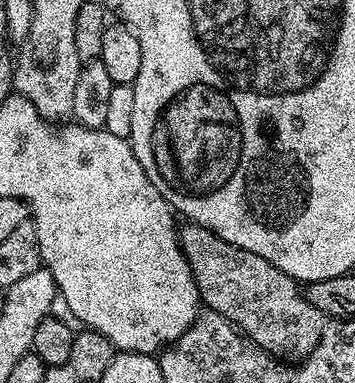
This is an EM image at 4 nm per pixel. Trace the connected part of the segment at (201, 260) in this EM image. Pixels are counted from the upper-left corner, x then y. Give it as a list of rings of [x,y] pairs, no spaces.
[[[184,223],[179,226],[178,236],[180,250],[190,263],[190,271],[196,280],[200,292],[200,300],[211,312],[222,315],[231,325],[235,325],[249,341],[264,349],[273,357],[281,359],[303,359],[308,357],[317,343],[322,339],[326,318],[314,303],[307,299],[305,290],[290,275],[286,275],[274,263],[262,259],[262,255],[254,255],[254,251],[246,251],[242,247],[234,247],[234,243],[226,243],[218,235],[214,235],[206,227]]]

